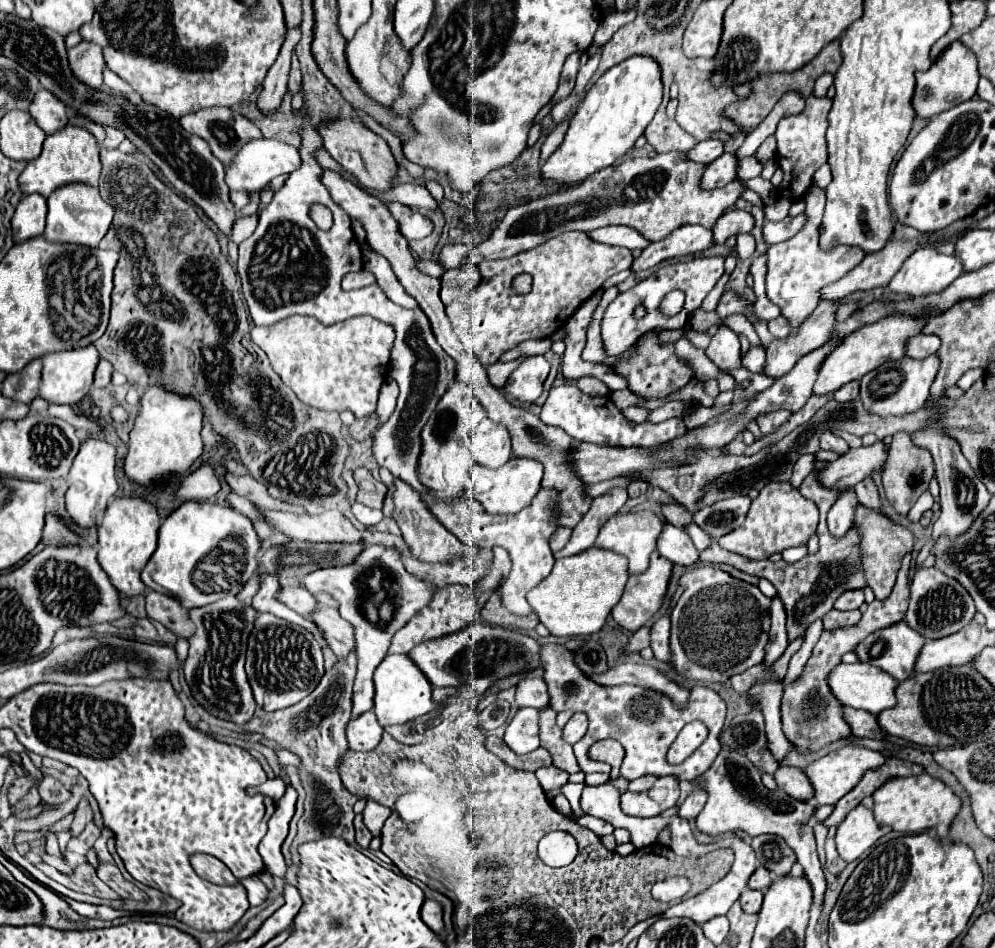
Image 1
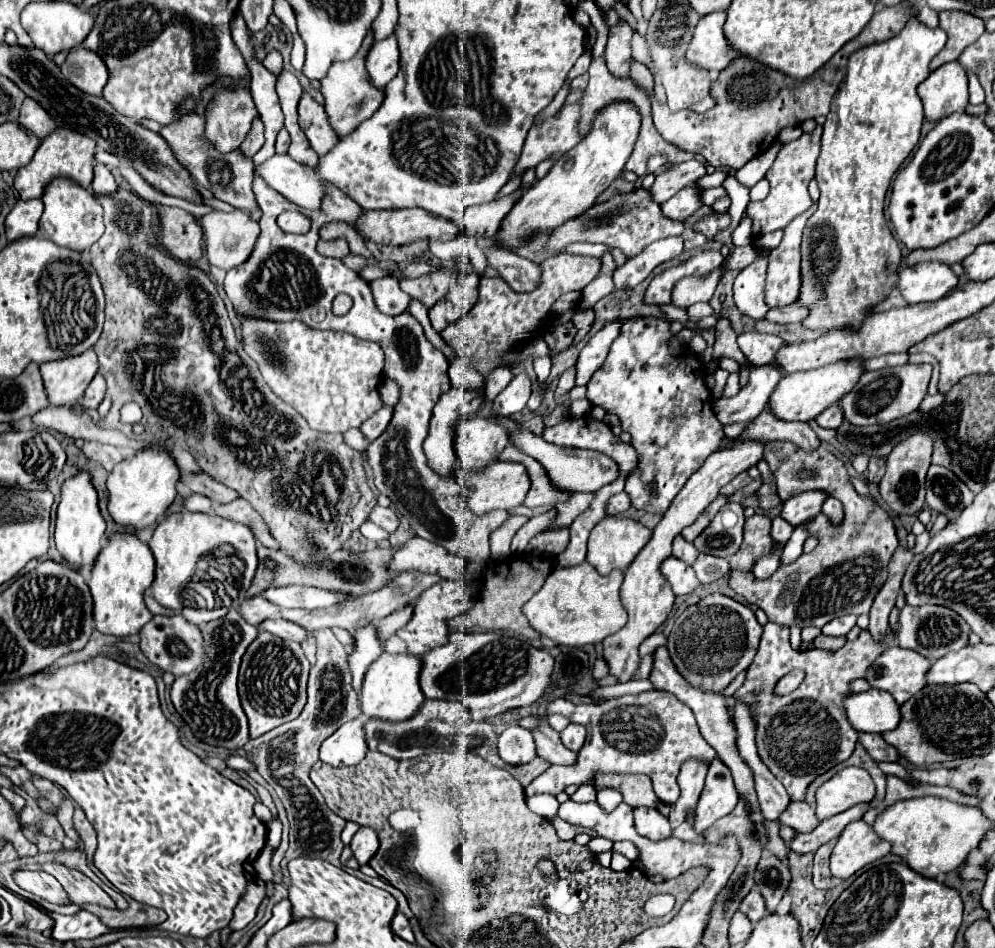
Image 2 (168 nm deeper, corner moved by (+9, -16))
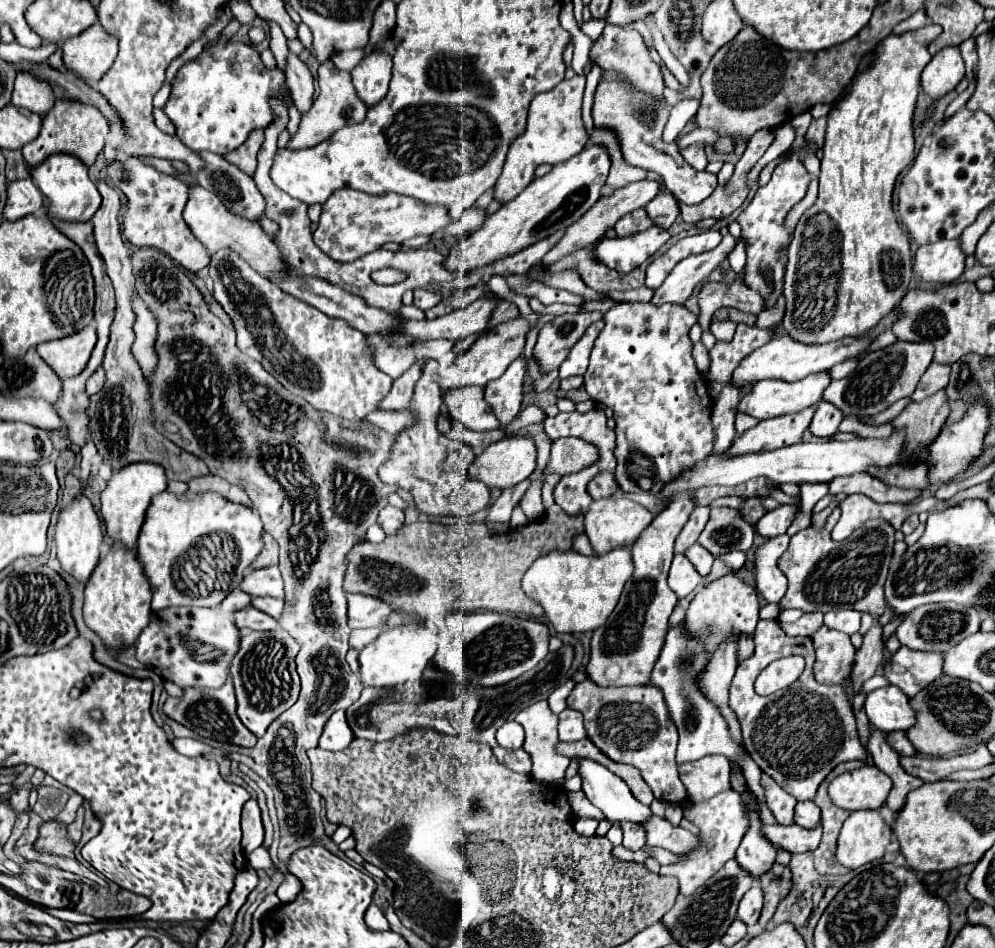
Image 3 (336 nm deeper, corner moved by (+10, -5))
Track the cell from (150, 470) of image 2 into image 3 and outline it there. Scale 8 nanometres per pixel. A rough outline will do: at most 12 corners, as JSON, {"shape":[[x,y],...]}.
{"shape":[[150,461],[112,473],[102,517],[112,539],[136,547],[146,509],[168,479]]}

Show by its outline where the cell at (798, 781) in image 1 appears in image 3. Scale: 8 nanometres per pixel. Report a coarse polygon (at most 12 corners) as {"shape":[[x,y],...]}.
{"shape":[[814,801],[796,803],[794,823],[814,827],[820,821],[820,809]]}

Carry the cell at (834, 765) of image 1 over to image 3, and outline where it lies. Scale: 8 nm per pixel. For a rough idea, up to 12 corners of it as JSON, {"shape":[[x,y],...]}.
{"shape":[[864,765],[832,779],[828,797],[848,811],[880,809],[892,781]]}

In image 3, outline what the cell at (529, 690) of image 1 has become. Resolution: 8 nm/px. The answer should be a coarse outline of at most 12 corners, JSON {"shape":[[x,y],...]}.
{"shape":[[574,757],[582,791],[608,821],[652,811],[604,765]]}

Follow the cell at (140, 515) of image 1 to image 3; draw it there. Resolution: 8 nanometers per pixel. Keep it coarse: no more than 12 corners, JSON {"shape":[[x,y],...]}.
{"shape":[[114,543],[86,583],[84,621],[112,653],[150,621],[136,549]]}

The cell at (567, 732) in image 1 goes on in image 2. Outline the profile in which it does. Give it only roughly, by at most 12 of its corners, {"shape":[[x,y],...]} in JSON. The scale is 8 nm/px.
{"shape":[[569,724],[561,732],[563,744],[579,752],[585,742],[585,726]]}

